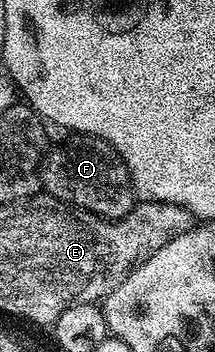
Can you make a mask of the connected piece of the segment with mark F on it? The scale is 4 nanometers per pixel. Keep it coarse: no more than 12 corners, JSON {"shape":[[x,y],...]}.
{"shape":[[79,134],[48,151],[42,191],[106,220],[137,203],[119,152]]}

